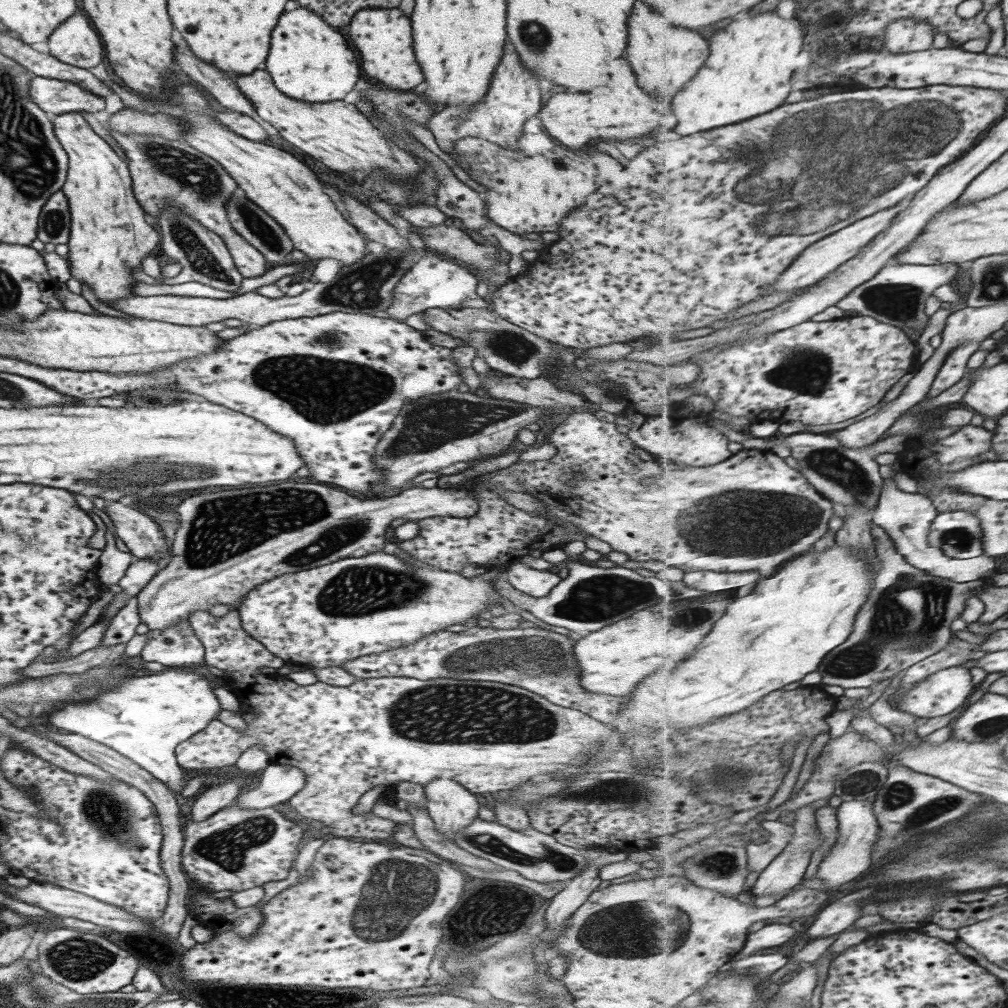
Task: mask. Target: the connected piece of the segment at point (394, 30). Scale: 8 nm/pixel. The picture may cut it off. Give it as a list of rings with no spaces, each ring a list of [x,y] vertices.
[[[367,8],[355,12],[342,32],[359,52],[359,70],[367,80],[377,80],[388,89],[411,91],[420,89],[424,76],[411,48],[412,32],[410,18],[398,8]]]

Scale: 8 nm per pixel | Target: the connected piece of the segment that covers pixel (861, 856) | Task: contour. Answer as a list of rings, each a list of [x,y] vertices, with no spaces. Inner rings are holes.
[[[850,800],[842,803],[837,808],[837,820],[839,822],[839,844],[837,848],[833,848],[833,852],[829,856],[825,856],[827,860],[821,864],[821,870],[817,874],[817,878],[827,882],[827,892],[831,892],[833,888],[839,888],[851,880],[855,880],[857,876],[861,876],[863,872],[869,870],[873,858],[871,858],[871,850],[873,844],[879,838],[880,820],[874,809],[874,802],[867,800]],[[843,846],[843,848],[839,848]]]

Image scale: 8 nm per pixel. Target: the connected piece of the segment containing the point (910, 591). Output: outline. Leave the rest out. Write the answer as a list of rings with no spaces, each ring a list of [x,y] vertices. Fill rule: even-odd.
[[[891,537],[883,540],[883,544],[879,546],[879,556],[882,560],[882,569],[876,578],[876,586],[870,591],[868,602],[857,615],[856,628],[847,642],[832,650],[818,668],[818,672],[822,676],[822,684],[840,686],[843,689],[880,688],[893,676],[897,676],[901,670],[906,671],[910,666],[936,655],[952,642],[954,638],[953,621],[961,618],[965,612],[967,600],[971,596],[975,596],[975,592],[979,588],[987,586],[985,580],[957,584],[945,577],[933,576],[931,573],[921,571],[916,566],[909,564],[909,561],[898,552]]]

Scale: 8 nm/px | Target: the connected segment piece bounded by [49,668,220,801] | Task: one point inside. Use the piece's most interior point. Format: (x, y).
(144, 718)

